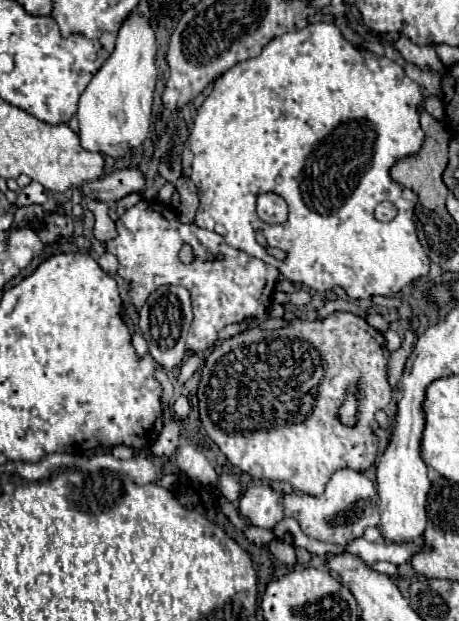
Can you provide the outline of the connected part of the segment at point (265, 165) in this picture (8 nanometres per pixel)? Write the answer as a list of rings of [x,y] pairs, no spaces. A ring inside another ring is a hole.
[[[330,22],[308,24],[302,30],[296,30],[296,32],[284,34],[280,38],[274,38],[270,44],[264,46],[260,56],[250,58],[246,62],[240,62],[234,68],[230,68],[228,72],[224,72],[214,82],[214,88],[212,88],[210,96],[198,108],[198,116],[196,116],[192,132],[190,132],[190,148],[194,152],[190,178],[196,184],[198,196],[200,196],[200,208],[196,212],[194,224],[224,236],[228,246],[244,250],[250,256],[260,258],[260,260],[264,260],[266,264],[272,264],[272,266],[276,266],[276,258],[270,256],[266,248],[282,248],[282,250],[286,250],[288,256],[286,256],[284,262],[278,262],[278,270],[288,280],[304,284],[304,286],[316,290],[316,292],[326,292],[326,290],[332,290],[334,286],[340,286],[340,288],[346,290],[346,294],[350,298],[370,298],[372,294],[394,296],[404,286],[408,286],[414,278],[422,278],[430,270],[430,258],[422,250],[422,246],[418,242],[418,236],[416,236],[416,226],[412,222],[412,214],[414,214],[414,206],[418,202],[418,196],[412,190],[406,190],[402,184],[398,184],[398,182],[394,182],[390,178],[390,168],[394,166],[394,162],[404,158],[404,156],[410,156],[410,154],[418,152],[422,142],[424,142],[424,132],[422,132],[420,120],[418,120],[418,108],[420,106],[422,106],[422,90],[420,90],[420,86],[416,82],[412,82],[404,74],[402,66],[398,66],[396,62],[388,60],[386,56],[376,56],[376,54],[372,54],[368,50],[360,50],[360,48],[352,46],[342,36],[342,32],[334,24],[330,24]],[[262,192],[274,192],[274,194],[280,194],[282,198],[286,198],[288,208],[290,208],[290,216],[288,216],[286,224],[270,226],[270,224],[266,224],[266,222],[262,222],[258,218],[258,214],[256,214],[256,198]],[[382,200],[390,200],[398,208],[398,216],[392,222],[378,222],[374,218],[374,208]],[[256,230],[262,230],[266,234],[266,246],[256,242]]]

